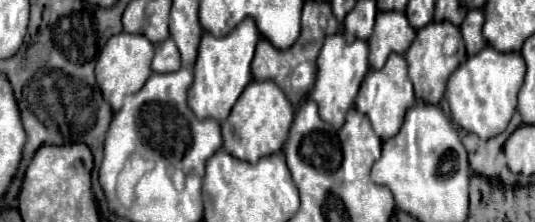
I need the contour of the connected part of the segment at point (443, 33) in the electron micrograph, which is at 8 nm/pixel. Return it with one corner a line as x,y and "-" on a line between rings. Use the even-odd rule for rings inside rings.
431,22
427,24
425,28
421,28
417,32
417,38
413,40
411,48
407,50
405,54
405,60
409,64
409,78
415,86
415,98
425,102
425,104
439,104
439,100
443,98
443,92
445,92
445,84
451,76
451,72
465,60
465,46
463,46
463,40
461,40
461,32
457,26
453,26
451,22
-
447,38
455,38
459,40
459,46
457,46
457,52
453,54
445,54
443,50
443,44

